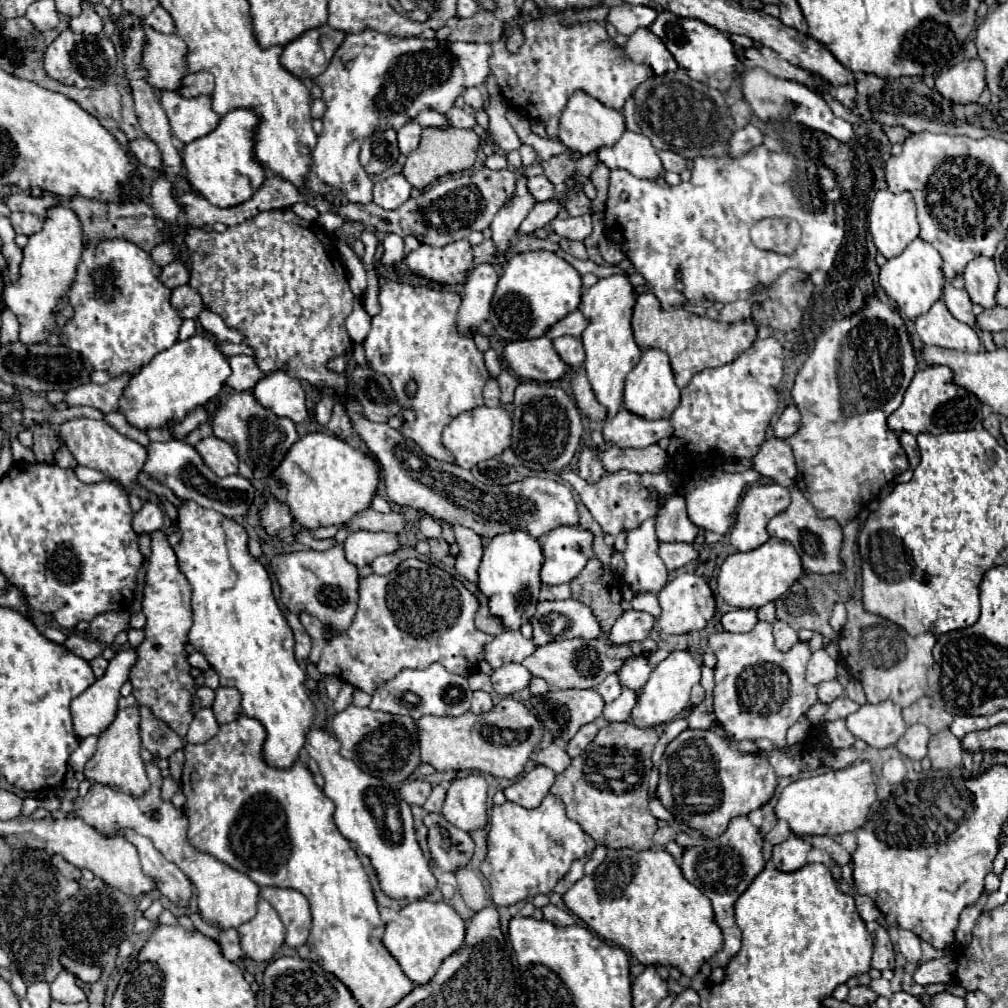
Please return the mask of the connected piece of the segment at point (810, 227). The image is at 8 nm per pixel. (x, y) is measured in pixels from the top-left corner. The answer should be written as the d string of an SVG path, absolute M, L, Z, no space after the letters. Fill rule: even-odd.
M764 145L760 147L754 147L752 151L748 151L746 155L742 157L696 157L694 159L694 169L692 169L692 177L690 181L686 183L680 183L680 185L674 185L674 187L660 187L656 185L654 181L648 181L648 179L636 179L634 175L630 175L628 171L622 171L622 169L614 169L610 173L610 189L608 189L608 201L606 201L606 233L612 241L620 243L624 251L628 251L628 259L634 263L636 271L648 281L648 287L638 287L636 291L638 293L644 293L644 291L650 291L654 293L662 307L664 309L678 309L682 307L684 303L692 303L692 305L702 305L704 301L720 301L720 303L730 303L730 301L738 301L738 299L748 299L750 297L750 291L752 287L764 283L764 285L770 285L778 279L780 273L784 273L786 269L800 269L804 273L812 273L816 269L822 269L822 271L828 271L836 259L836 253L840 249L840 239L844 237L844 205L840 201L842 197L842 187L840 183L836 183L836 175L830 167L824 167L812 159L800 159L796 157L794 153L774 153L770 149L766 149ZM626 191L628 193L628 199L622 203L620 201L620 193ZM764 217L790 217L790 219L796 219L800 229L802 229L802 239L800 239L800 245L796 249L796 253L792 255L778 255L778 253L772 253L772 251L760 251L756 249L752 243L750 243L750 227L754 223L758 223L760 219ZM676 281L682 281L684 289L682 293L676 293Z

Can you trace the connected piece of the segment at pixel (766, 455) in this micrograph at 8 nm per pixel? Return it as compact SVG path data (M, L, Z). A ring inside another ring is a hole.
M766 439L754 457L754 469L764 477L772 477L778 485L790 487L796 477L796 461L792 449L784 439Z

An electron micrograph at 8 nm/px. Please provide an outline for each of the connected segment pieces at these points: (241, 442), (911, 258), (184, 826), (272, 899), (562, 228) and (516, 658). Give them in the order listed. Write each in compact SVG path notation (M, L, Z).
M250 391L226 395L222 405L212 417L212 429L218 439L238 447L240 457L246 461L254 477L260 481L266 481L268 475L276 471L276 467L280 467L280 463L284 461L284 455L298 441L296 425L290 419L272 415L272 411L260 407L260 403L256 403L256 397Z
M914 239L902 255L892 257L886 261L886 265L880 269L880 287L886 291L890 299L896 301L898 311L908 317L916 319L918 315L926 313L932 303L936 303L944 289L944 275L942 275L942 259L940 253L926 243L924 239Z
M154 763L146 765L146 773L150 779L150 789L142 797L126 795L122 791L116 791L108 785L92 783L92 789L82 799L82 807L74 813L64 813L62 809L52 813L52 819L64 819L68 815L80 815L84 823L90 827L96 827L96 831L104 831L104 835L122 835L126 829L134 829L138 835L144 835L152 839L154 847L172 863L176 863L184 875L194 883L198 891L198 909L204 921L208 921L214 927L230 929L240 927L242 923L250 921L256 915L256 903L260 895L260 887L248 879L248 875L228 867L226 863L220 863L216 857L192 847L188 843L188 819L186 815L172 805L172 801L162 799L160 787L162 787L162 773Z
M264 887L262 899L266 899L278 911L286 927L286 945L290 947L304 945L312 927L310 907L308 907L306 897L296 889Z
M590 215L554 219L554 221L550 221L548 229L552 229L554 233L558 233L560 237L570 239L570 241L584 241L592 233L592 221L590 221Z
M504 631L486 647L486 663L494 669L502 663L522 663L534 651L536 645L532 639L526 639L520 631Z

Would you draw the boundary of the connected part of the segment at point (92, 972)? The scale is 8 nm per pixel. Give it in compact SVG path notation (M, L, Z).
M66 955L60 957L60 963L64 965L66 971L78 975L84 983L96 983L98 977L100 977L100 969L98 969L98 967L94 967L94 965L84 965L84 963L78 963L78 961L72 961L72 959L66 957Z

